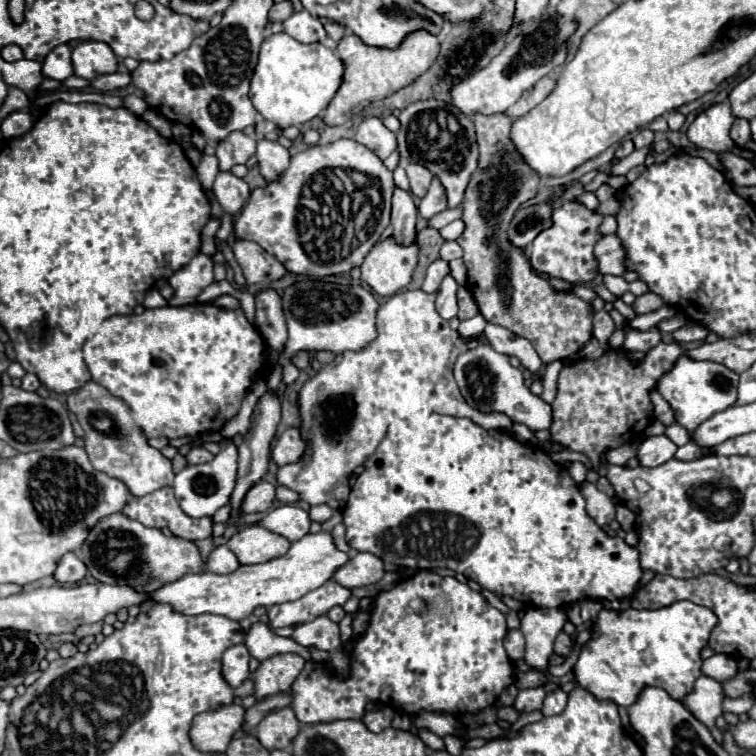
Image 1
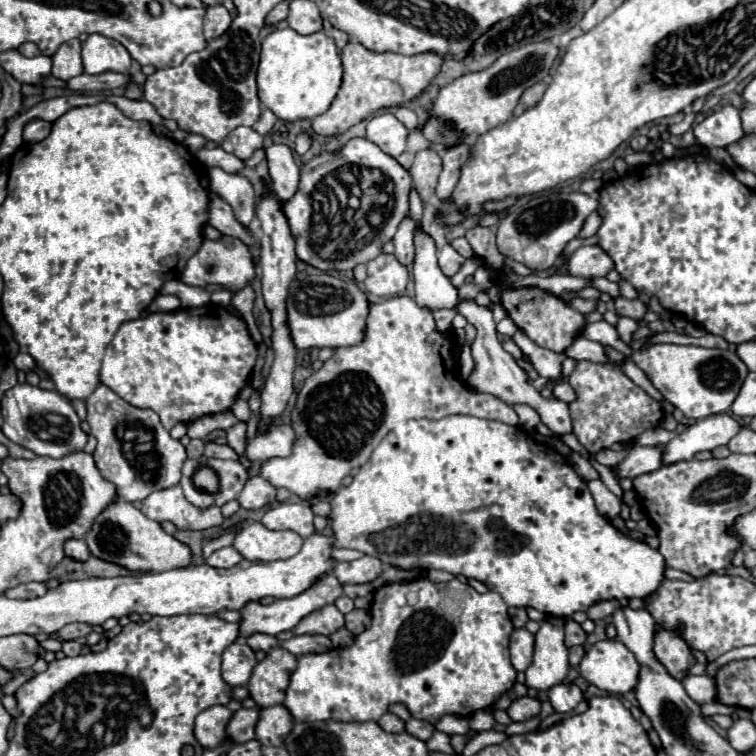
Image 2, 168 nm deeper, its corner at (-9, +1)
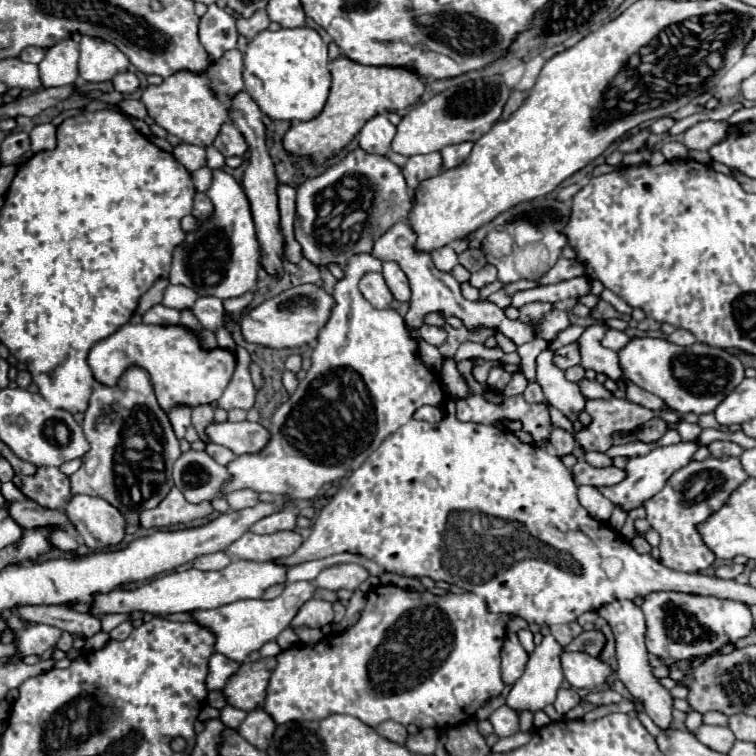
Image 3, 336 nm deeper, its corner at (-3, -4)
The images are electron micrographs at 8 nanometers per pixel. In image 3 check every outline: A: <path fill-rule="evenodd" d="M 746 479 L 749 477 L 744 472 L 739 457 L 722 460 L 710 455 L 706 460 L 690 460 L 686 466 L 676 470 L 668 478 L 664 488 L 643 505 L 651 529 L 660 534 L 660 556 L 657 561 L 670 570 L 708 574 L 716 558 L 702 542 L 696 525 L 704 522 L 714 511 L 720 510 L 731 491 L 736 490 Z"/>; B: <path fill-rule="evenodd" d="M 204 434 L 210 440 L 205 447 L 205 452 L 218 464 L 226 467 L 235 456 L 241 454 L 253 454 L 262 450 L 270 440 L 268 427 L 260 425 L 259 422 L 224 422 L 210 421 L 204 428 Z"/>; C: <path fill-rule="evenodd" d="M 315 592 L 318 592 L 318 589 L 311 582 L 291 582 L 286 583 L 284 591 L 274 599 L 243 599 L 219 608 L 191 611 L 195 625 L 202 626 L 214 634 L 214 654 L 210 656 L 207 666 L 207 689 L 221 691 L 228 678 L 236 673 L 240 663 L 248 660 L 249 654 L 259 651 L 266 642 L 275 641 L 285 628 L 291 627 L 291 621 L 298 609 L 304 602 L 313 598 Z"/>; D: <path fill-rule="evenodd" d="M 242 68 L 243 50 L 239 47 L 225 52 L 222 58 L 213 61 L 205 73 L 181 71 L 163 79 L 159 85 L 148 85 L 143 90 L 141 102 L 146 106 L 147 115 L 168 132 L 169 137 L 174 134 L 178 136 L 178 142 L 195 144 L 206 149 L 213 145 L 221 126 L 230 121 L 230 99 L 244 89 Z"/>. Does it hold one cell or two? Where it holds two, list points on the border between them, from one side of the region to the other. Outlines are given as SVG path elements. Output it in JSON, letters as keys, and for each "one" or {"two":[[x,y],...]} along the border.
{"A":"one","B":{"two":[[210,443],[225,445],[235,455]]},"C":{"two":[[214,653],[221,653],[239,664]]},"D":"one"}

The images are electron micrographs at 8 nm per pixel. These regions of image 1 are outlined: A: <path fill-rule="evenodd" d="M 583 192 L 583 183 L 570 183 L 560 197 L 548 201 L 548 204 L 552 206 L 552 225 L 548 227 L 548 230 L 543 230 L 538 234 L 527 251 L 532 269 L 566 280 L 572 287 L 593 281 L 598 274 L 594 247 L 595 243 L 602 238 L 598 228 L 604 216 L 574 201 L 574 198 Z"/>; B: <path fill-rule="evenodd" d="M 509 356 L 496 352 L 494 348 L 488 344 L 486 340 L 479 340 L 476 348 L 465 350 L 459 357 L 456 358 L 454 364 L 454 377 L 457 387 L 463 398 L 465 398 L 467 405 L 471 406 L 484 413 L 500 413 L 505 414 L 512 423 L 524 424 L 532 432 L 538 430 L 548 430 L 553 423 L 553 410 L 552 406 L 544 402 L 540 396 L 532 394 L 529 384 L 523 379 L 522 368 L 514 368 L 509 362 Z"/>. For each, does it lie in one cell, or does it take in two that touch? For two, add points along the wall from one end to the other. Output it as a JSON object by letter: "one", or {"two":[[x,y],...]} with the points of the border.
{"A":"one","B":"one"}

